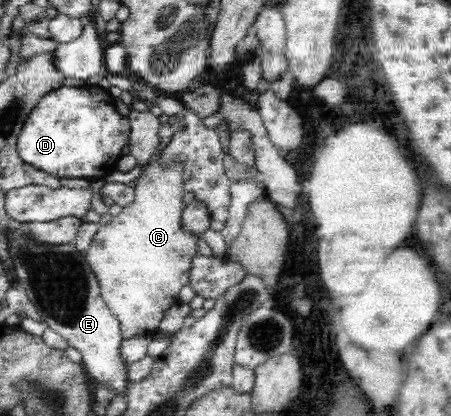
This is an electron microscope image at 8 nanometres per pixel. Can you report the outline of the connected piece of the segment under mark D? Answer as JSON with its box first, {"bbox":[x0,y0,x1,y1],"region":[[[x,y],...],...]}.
{"bbox":[16,83,130,181],"region":[[[96,83],[87,84],[79,88],[62,86],[54,91],[48,91],[39,103],[33,108],[31,115],[22,125],[22,131],[18,136],[16,147],[20,159],[36,169],[42,169],[50,175],[62,179],[74,177],[85,178],[88,181],[105,177],[117,169],[118,160],[122,157],[122,147],[129,143],[130,122],[127,117],[122,117],[115,107],[108,90]]]}

